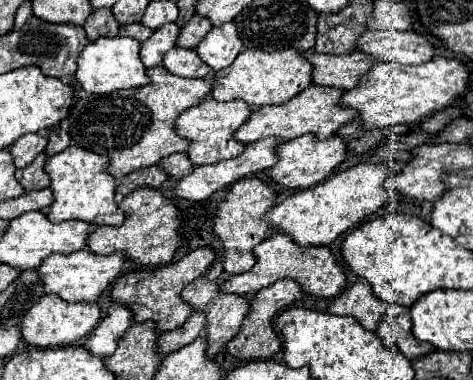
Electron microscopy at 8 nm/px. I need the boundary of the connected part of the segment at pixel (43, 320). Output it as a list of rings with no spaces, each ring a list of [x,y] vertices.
[[[45,295],[23,317],[21,323],[23,341],[35,347],[73,345],[75,341],[89,335],[97,327],[99,317],[101,317],[101,307],[97,303],[67,303],[65,299],[59,299],[59,295]]]

